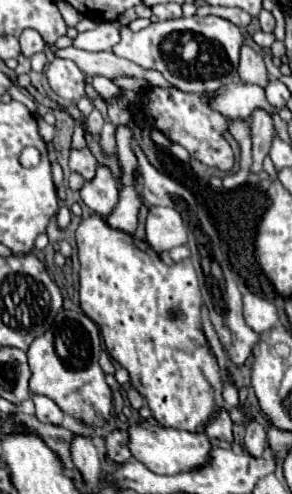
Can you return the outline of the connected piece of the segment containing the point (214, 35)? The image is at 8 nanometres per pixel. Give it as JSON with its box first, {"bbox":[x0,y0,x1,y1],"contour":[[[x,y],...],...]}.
{"bbox":[112,16,242,92],"contour":[[[182,16],[176,20],[152,22],[140,32],[120,26],[120,42],[112,52],[142,68],[158,70],[172,86],[182,92],[214,92],[224,84],[240,82],[238,52],[242,46],[240,28],[218,16]]]}

